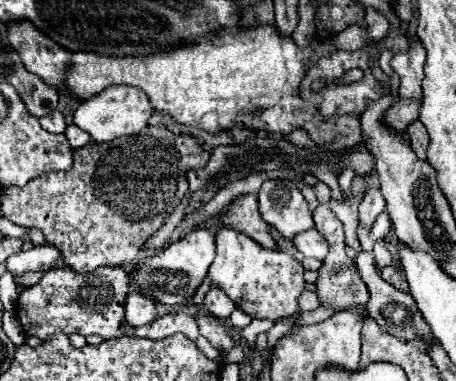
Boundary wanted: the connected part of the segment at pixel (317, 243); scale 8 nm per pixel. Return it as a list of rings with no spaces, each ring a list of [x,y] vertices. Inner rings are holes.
[[[311,229],[311,231],[297,235],[293,239],[293,243],[305,257],[313,257],[313,259],[319,259],[319,261],[323,261],[329,253],[329,245],[317,229]]]

